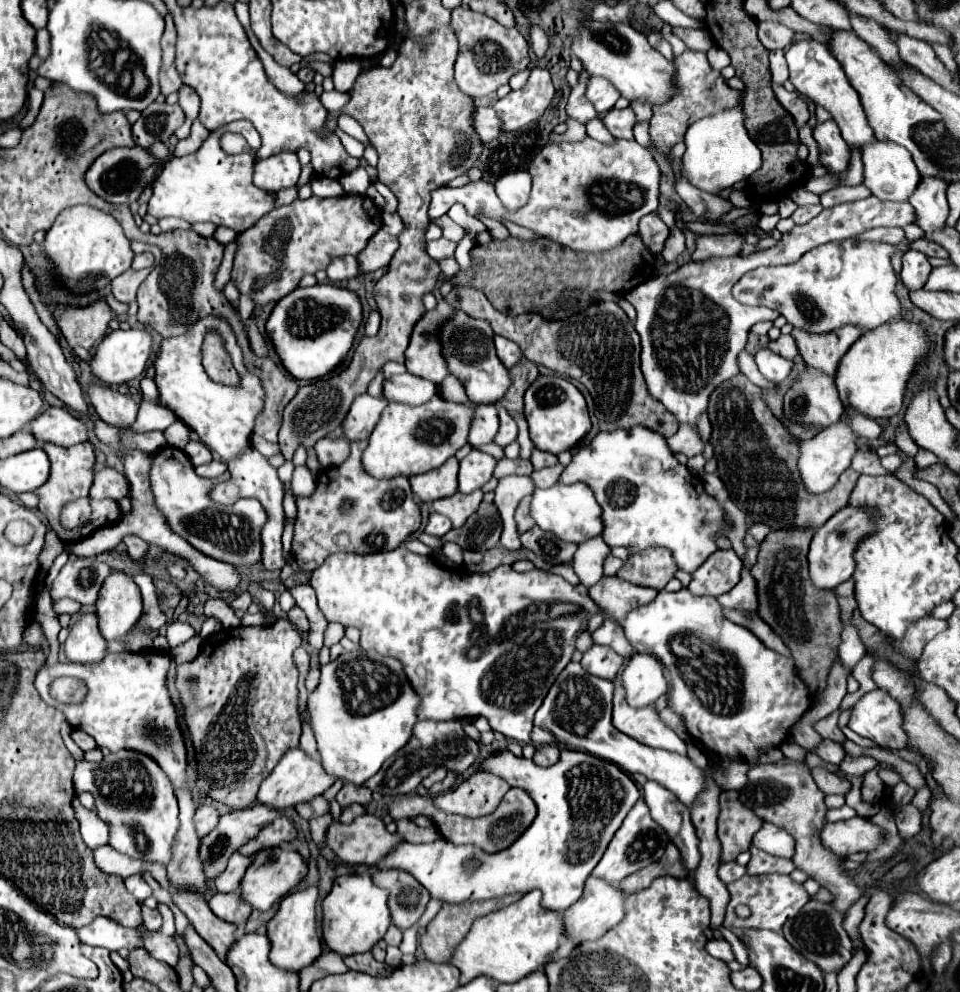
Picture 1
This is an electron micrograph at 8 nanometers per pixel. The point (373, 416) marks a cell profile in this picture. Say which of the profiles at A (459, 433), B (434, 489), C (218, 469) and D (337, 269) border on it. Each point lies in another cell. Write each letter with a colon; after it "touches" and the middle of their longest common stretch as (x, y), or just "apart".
A: touches (377, 420)
B: apart
C: apart
D: apart

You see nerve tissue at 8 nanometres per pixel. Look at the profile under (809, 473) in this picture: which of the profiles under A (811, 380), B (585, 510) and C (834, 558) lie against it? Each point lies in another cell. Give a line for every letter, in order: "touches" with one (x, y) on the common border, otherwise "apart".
A: touches (831, 424)
B: apart
C: apart

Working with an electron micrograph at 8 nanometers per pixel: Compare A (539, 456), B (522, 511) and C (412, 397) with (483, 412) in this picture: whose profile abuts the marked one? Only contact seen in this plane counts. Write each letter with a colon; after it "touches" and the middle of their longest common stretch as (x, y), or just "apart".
A: apart
B: apart
C: apart

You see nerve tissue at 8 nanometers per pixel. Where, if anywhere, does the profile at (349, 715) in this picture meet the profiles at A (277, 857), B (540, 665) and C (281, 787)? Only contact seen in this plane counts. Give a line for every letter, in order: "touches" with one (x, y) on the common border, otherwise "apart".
A: apart
B: touches (404, 674)
C: touches (325, 770)

